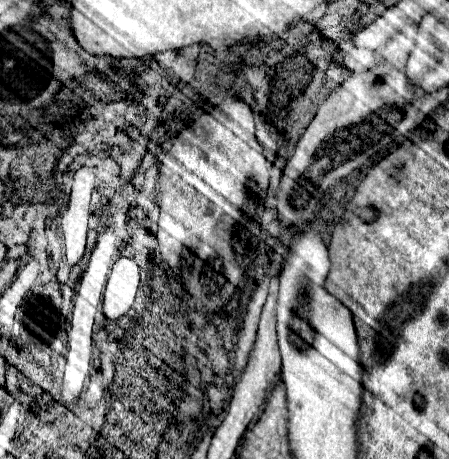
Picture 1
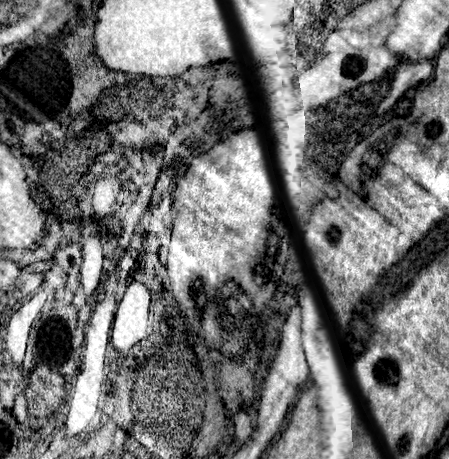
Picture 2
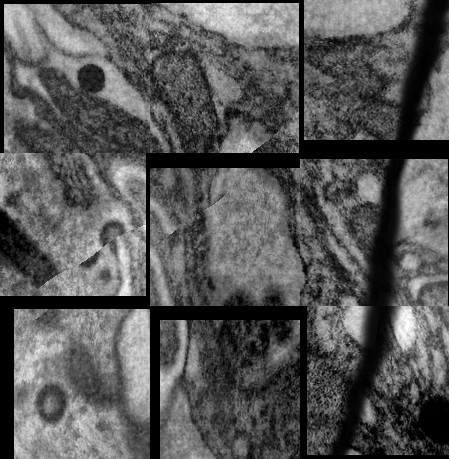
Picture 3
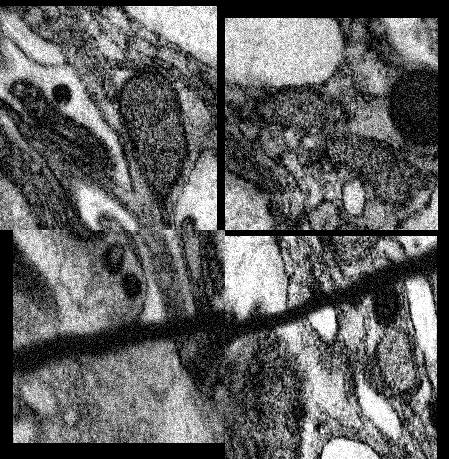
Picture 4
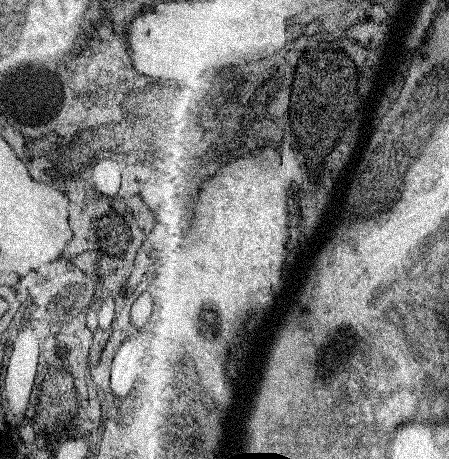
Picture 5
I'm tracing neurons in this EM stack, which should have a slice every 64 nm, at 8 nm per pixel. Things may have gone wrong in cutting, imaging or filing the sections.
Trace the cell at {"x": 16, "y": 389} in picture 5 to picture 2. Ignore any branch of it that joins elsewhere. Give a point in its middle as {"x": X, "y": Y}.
{"x": 16, "y": 333}

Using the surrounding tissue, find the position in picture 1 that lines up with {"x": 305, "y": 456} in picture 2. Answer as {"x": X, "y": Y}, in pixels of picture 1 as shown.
{"x": 280, "y": 440}

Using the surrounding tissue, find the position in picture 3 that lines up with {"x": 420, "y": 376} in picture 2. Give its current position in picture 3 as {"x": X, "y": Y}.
{"x": 19, "y": 407}

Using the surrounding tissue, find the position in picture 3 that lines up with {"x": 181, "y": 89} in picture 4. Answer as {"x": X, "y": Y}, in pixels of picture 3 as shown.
{"x": 209, "y": 68}

